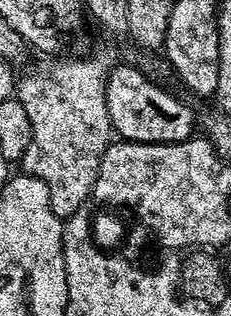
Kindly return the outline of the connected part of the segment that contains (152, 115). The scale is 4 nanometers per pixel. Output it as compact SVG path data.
M119 65L112 66L111 74L107 77L107 111L111 114L111 125L114 134L133 143L183 143L187 139L192 138L193 135L191 126L194 125L195 119L191 116L190 109L187 108L177 96L170 95L165 88L158 87L158 85L151 79L146 79L146 77L135 67L119 67Z

